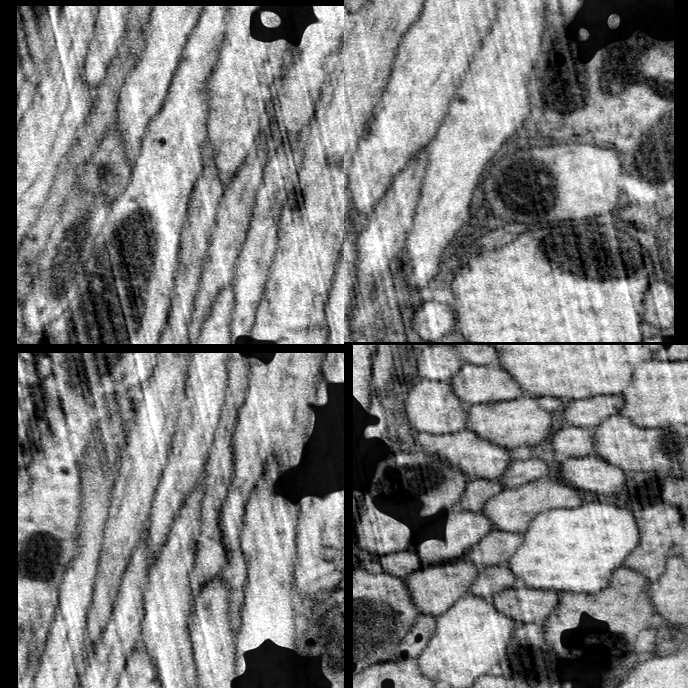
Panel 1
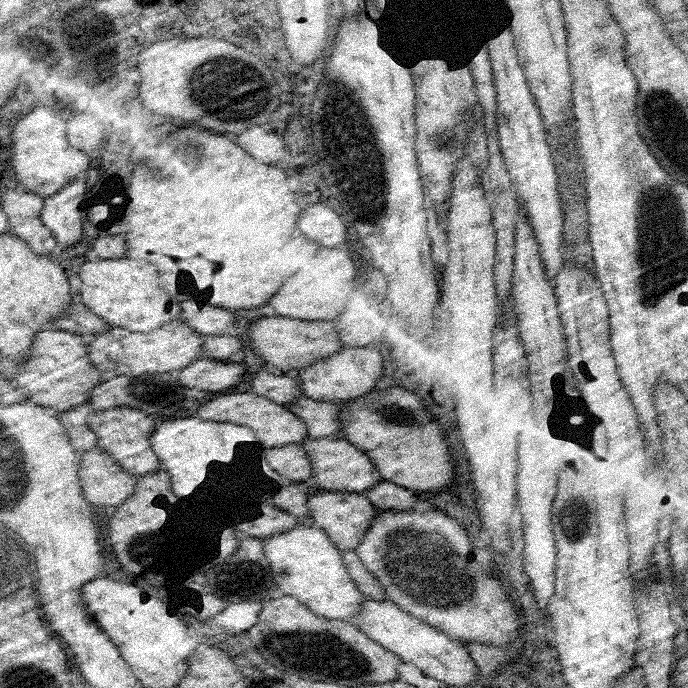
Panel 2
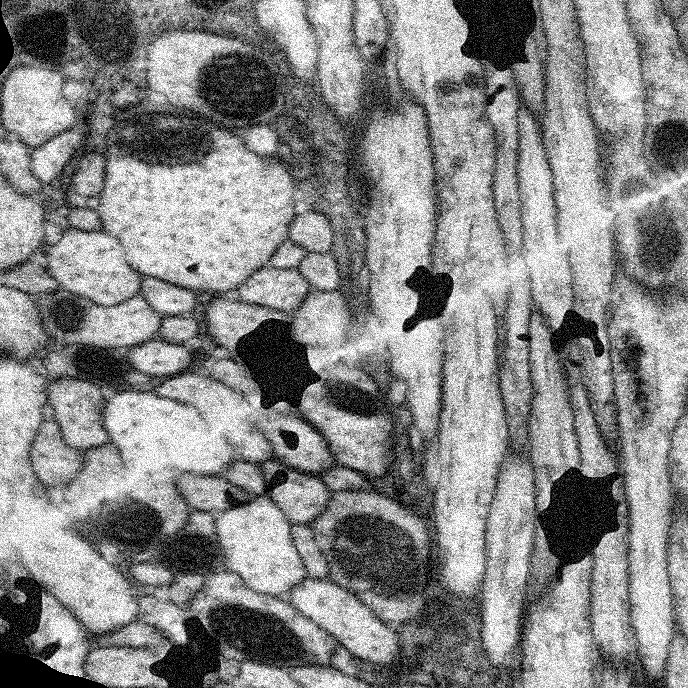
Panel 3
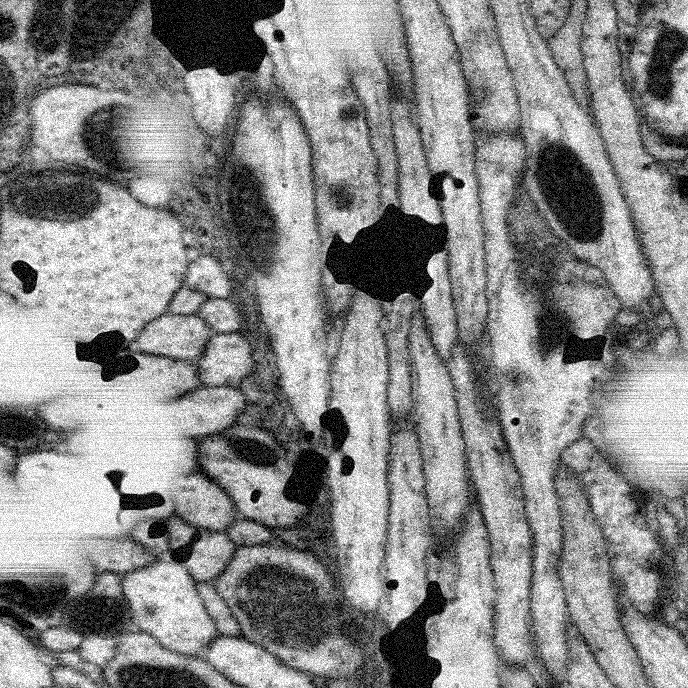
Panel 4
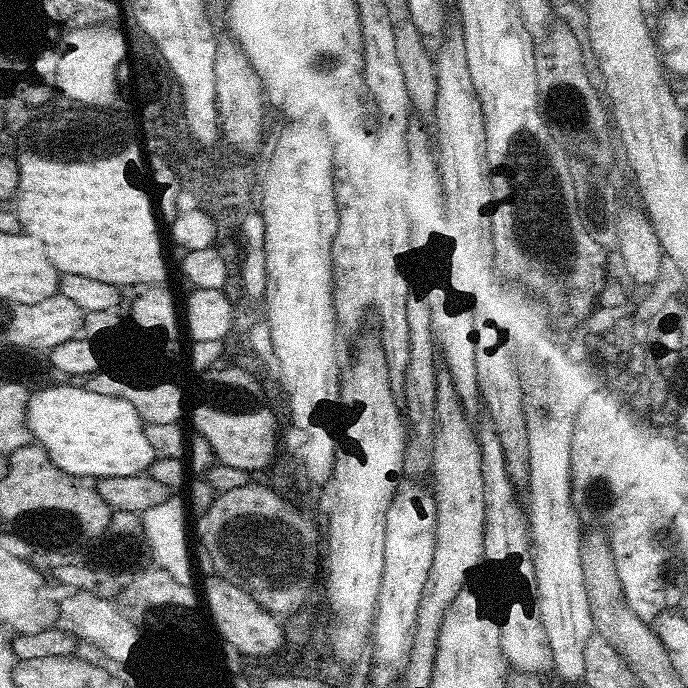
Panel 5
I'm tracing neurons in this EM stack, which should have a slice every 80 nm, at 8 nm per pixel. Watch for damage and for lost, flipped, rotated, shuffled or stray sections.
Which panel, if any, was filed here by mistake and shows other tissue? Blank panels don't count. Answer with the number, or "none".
none

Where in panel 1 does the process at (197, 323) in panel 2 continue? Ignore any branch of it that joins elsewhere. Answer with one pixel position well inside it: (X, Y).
(582, 413)

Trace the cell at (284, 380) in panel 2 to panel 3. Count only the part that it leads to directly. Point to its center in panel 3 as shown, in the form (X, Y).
(231, 374)

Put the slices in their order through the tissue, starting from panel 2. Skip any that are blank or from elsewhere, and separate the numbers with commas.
2, 4, 3, 5, 1

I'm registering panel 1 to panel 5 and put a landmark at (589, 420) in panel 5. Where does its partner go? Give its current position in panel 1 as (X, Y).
(60, 479)

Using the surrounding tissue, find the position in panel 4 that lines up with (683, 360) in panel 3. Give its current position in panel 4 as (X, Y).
(569, 386)

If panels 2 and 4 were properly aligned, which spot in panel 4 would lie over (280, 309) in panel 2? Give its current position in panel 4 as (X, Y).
(153, 346)

